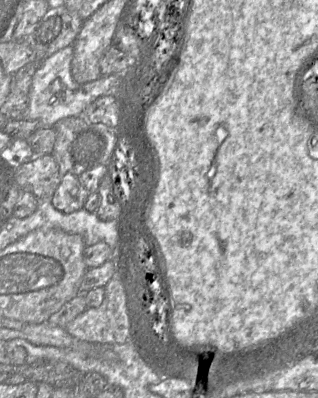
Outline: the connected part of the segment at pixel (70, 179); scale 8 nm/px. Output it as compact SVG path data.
M67 172L51 197L55 209L63 213L72 213L83 208L89 192L80 184L72 172Z

